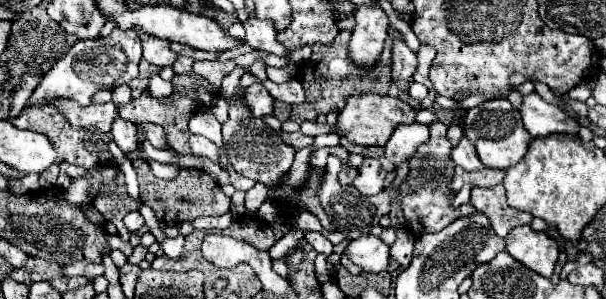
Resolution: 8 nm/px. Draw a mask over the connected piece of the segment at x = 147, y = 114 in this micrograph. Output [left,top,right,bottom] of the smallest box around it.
[118,71,212,153]

